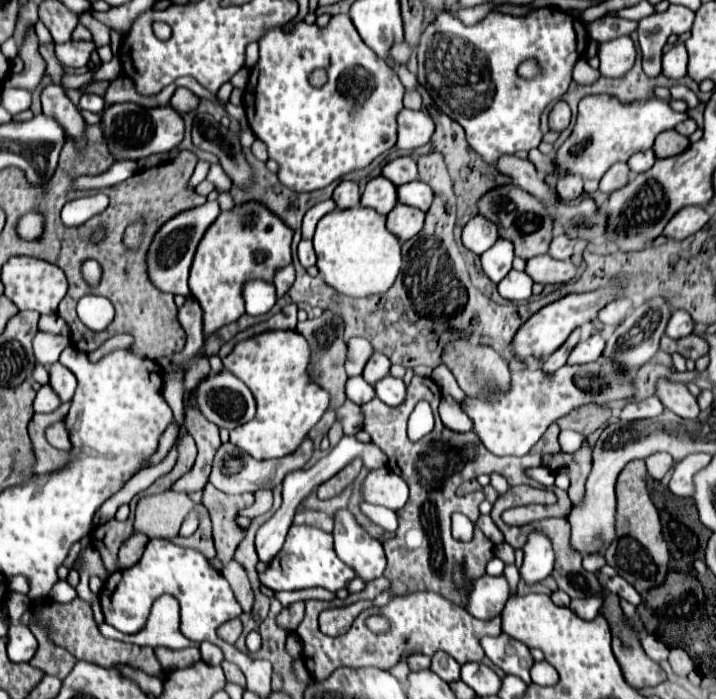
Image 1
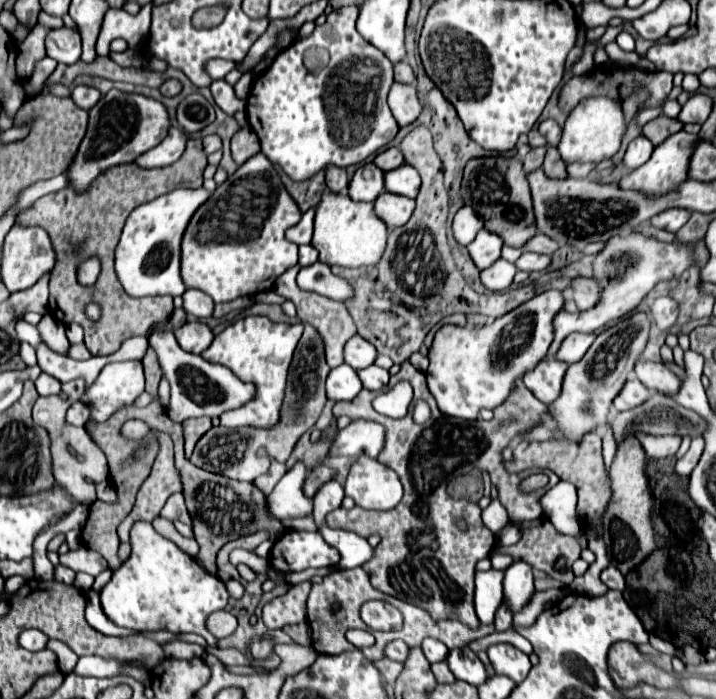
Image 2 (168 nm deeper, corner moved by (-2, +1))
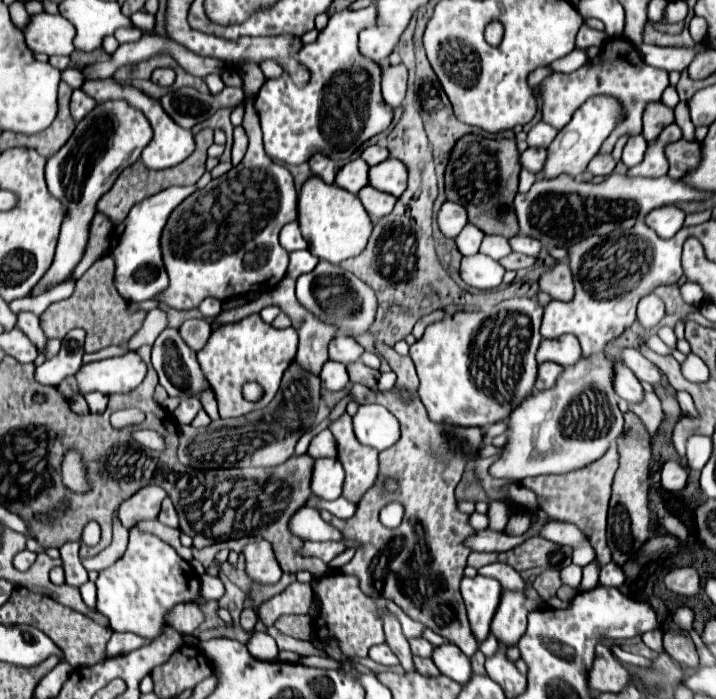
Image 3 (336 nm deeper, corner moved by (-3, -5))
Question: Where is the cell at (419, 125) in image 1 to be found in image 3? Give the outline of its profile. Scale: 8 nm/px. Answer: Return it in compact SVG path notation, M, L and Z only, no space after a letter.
M381 62L381 94L389 106L401 106L407 90L407 68L405 64Z

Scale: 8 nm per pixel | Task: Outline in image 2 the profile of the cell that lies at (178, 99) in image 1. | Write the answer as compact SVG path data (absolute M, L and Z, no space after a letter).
M166 80L166 82L160 86L160 92L162 92L164 96L168 96L168 98L178 96L180 90L182 90L182 84L180 84L178 80Z

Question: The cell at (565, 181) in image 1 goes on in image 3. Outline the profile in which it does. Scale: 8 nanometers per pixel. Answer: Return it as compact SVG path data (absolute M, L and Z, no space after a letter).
M527 148L525 152L519 154L521 166L533 174L539 174L543 170L545 158L547 158L547 150L543 150L543 148Z

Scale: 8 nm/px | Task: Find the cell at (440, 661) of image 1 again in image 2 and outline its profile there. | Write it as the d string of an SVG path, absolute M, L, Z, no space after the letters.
M426 638L426 642L422 642L422 652L428 658L428 662L434 664L434 662L444 662L450 650L436 638Z

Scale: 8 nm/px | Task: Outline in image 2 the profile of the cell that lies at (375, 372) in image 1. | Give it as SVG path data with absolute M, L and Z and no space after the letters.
M354 336L350 338L350 342L346 342L346 350L344 350L344 360L346 364L350 364L354 370L362 370L374 364L378 352L376 348L364 340L362 336Z

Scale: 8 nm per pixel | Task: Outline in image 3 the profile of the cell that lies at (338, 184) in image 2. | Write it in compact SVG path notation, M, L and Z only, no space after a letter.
M313 154L313 156L309 158L309 166L311 166L311 172L313 172L313 174L321 176L327 184L333 184L335 172L337 172L335 160L331 160L331 158L323 156L323 154Z

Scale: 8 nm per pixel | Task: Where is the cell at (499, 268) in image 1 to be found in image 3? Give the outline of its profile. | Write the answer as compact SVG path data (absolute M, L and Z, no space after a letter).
M465 224L463 230L455 236L455 242L457 242L457 248L459 248L461 254L479 252L481 240L483 240L483 232L479 228L475 228L473 224Z

